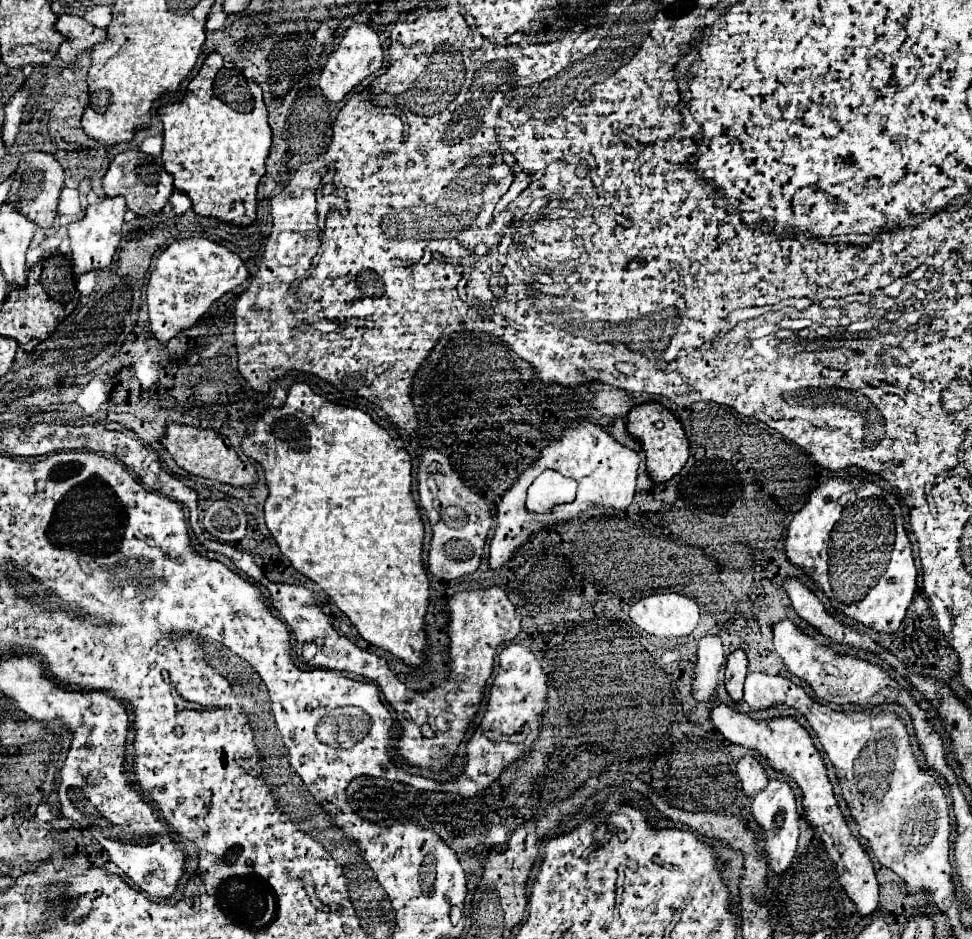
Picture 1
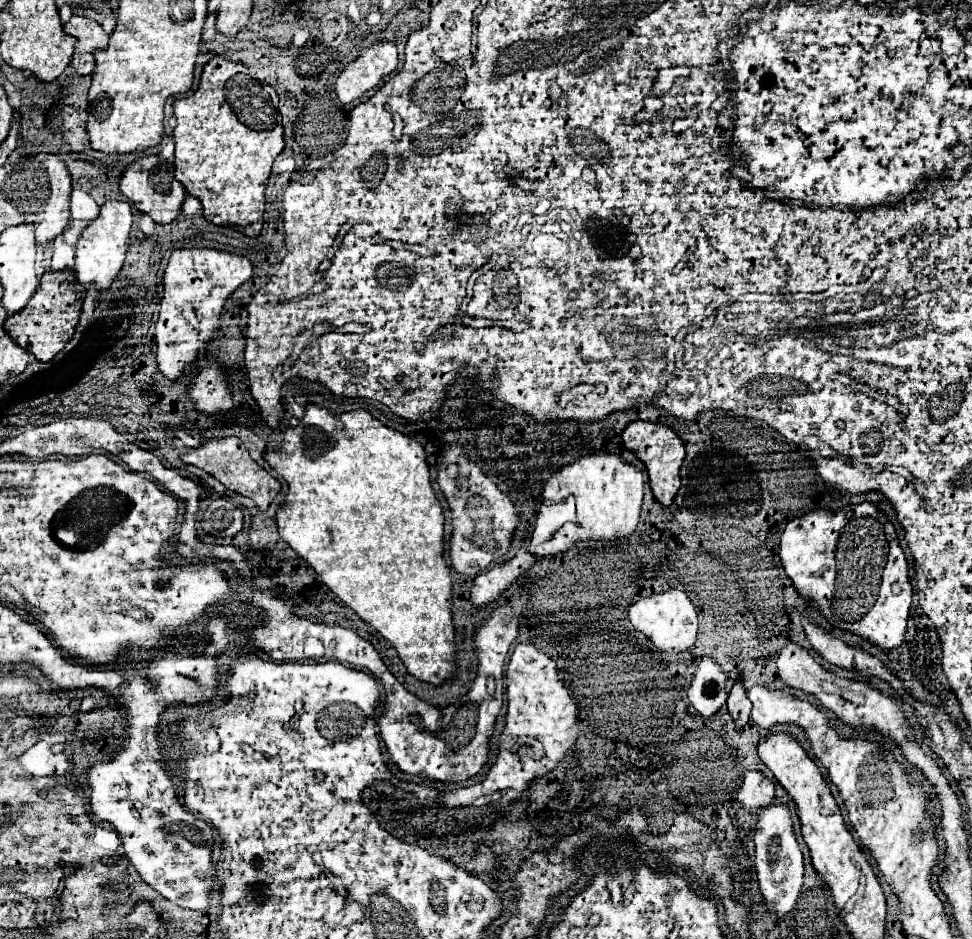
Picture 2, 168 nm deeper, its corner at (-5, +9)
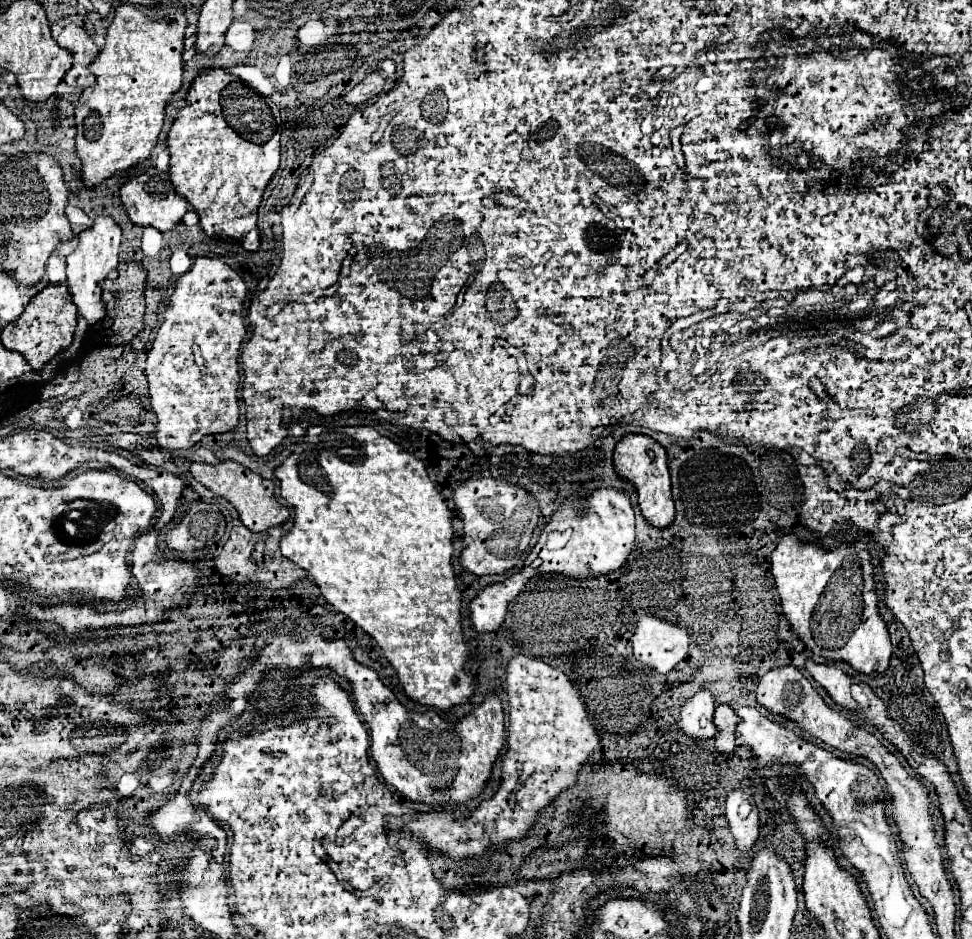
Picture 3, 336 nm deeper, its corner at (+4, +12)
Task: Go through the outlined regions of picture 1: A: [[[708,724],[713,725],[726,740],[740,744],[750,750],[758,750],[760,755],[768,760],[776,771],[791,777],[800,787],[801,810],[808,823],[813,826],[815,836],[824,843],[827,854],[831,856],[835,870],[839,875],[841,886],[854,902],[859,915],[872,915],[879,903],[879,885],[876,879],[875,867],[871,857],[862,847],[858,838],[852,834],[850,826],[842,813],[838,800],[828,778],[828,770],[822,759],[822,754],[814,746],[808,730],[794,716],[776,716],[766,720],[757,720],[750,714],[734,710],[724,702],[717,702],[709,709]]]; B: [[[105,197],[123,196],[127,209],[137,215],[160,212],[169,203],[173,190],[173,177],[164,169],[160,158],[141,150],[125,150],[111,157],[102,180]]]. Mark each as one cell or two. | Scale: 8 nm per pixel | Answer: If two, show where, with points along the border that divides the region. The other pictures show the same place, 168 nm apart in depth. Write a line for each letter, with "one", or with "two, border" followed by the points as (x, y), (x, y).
A: one
B: one

